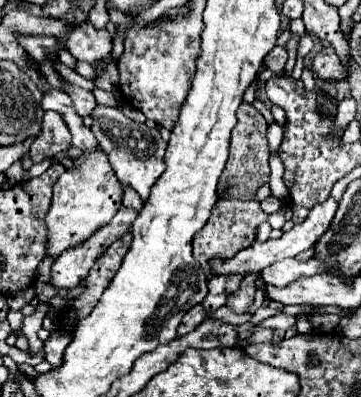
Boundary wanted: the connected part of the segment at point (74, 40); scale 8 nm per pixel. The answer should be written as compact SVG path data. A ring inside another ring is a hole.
M82 20L68 32L66 48L70 46L70 54L76 60L84 60L94 64L98 58L108 58L112 52L112 36L108 30L98 30L90 20Z

